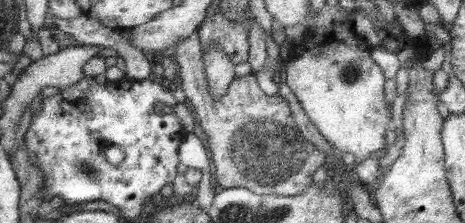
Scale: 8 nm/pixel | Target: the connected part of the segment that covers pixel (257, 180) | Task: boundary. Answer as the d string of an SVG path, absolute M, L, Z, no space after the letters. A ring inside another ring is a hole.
M194 32L187 38L180 38L175 45L175 64L181 79L181 92L193 106L196 122L207 136L207 146L215 166L216 184L223 189L245 187L253 194L278 194L281 196L297 196L312 185L311 174L325 162L325 154L316 150L302 134L297 132L294 118L287 108L287 102L277 95L269 96L258 86L255 76L251 73L237 78L235 76L225 94L213 98L208 91L207 76L204 74L202 62L203 48L200 45L198 34Z

